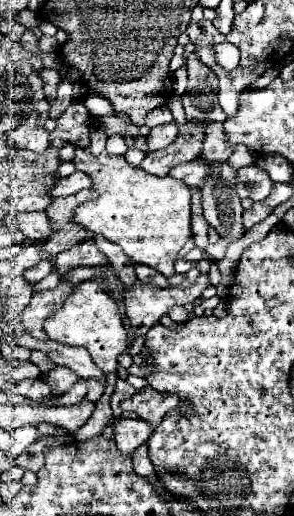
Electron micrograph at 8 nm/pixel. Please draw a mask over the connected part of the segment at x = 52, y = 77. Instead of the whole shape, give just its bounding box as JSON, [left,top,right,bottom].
[40,68,62,101]

